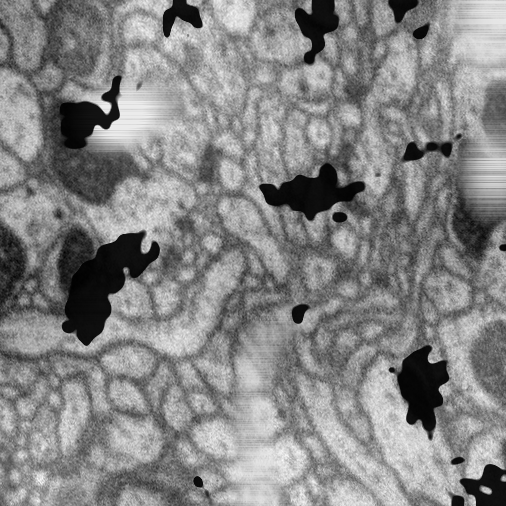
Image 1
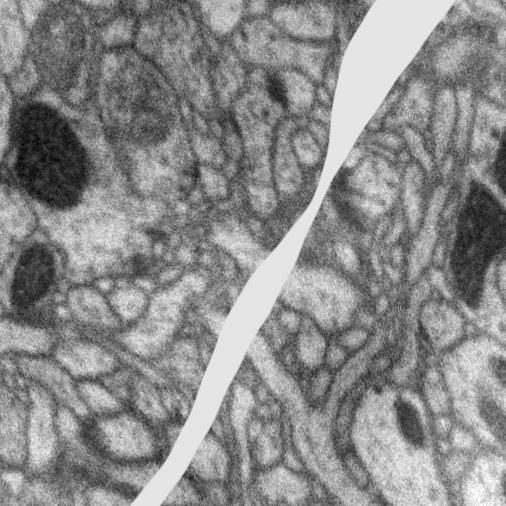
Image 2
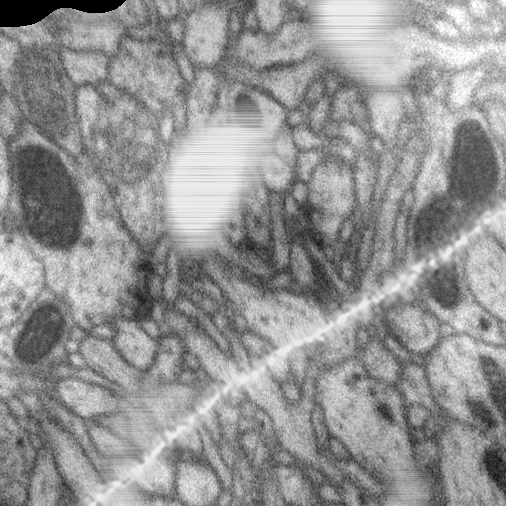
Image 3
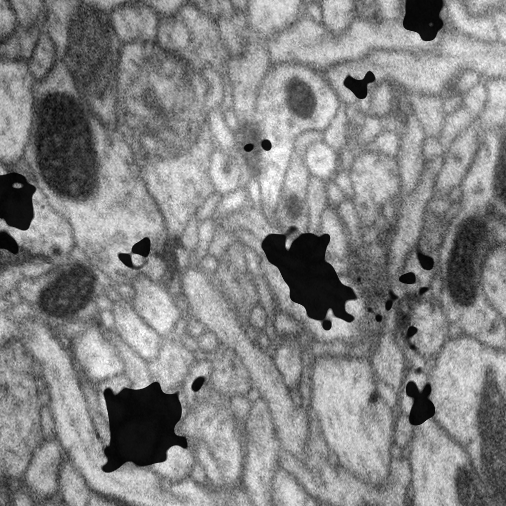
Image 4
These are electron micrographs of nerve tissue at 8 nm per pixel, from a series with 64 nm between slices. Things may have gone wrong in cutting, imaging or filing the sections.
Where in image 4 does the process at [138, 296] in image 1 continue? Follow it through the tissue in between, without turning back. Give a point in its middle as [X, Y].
[136, 334]

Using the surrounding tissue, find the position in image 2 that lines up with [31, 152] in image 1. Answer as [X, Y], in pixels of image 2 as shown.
[2, 160]

